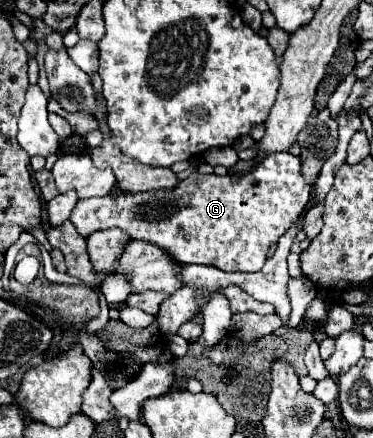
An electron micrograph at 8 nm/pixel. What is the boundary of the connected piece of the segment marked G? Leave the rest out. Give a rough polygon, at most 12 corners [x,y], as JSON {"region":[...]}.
{"region":[[291,152],[173,190],[81,198],[179,264],[255,272],[313,186]]}

